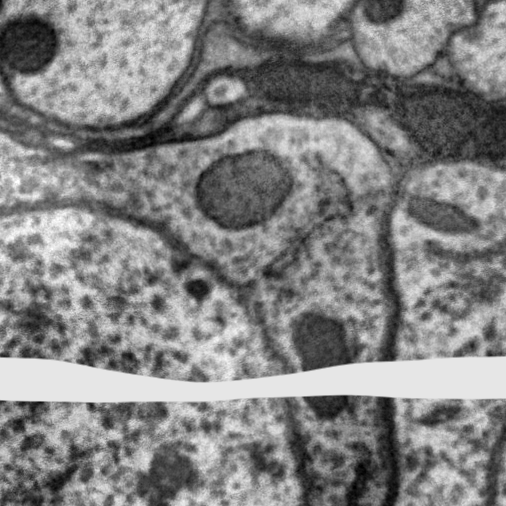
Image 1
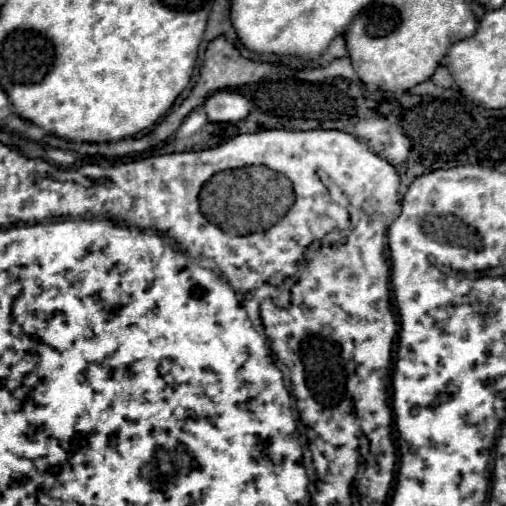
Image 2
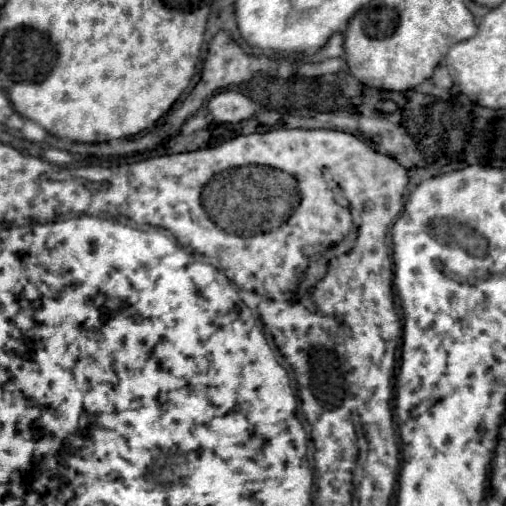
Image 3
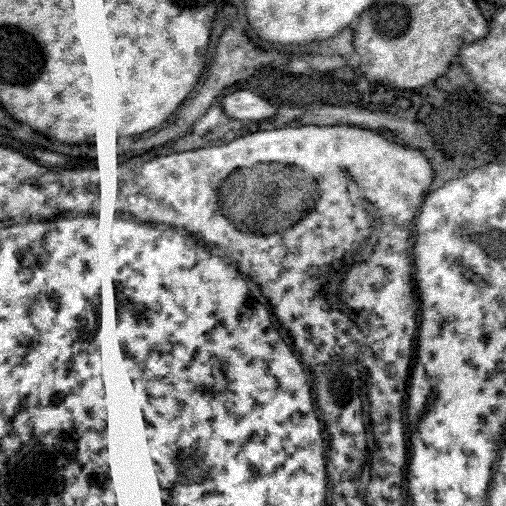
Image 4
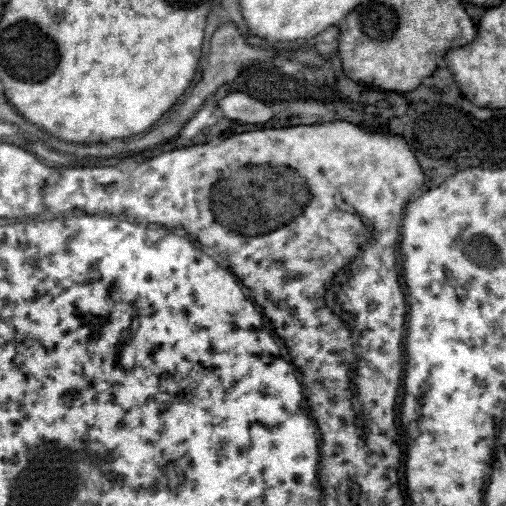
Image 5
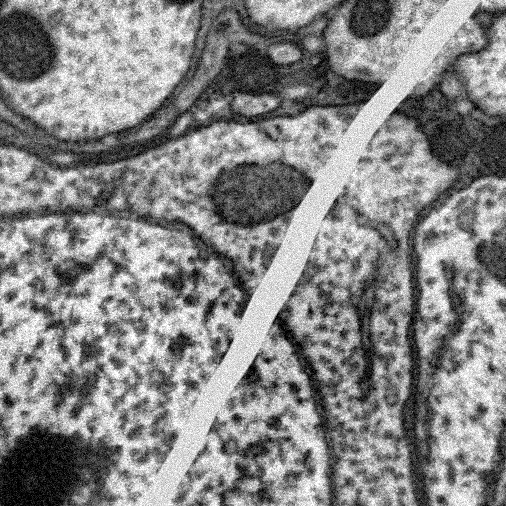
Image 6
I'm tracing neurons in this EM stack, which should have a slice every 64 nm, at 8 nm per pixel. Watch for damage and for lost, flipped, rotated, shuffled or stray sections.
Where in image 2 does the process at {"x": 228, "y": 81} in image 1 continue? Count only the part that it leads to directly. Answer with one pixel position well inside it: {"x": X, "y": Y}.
{"x": 224, "y": 106}

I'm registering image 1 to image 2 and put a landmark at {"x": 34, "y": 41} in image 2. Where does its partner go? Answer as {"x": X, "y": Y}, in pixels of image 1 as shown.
{"x": 35, "y": 28}

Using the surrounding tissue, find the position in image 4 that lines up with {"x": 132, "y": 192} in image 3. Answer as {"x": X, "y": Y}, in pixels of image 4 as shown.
{"x": 140, "y": 191}

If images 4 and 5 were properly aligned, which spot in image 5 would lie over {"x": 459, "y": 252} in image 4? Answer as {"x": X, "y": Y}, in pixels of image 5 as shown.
{"x": 440, "y": 255}

